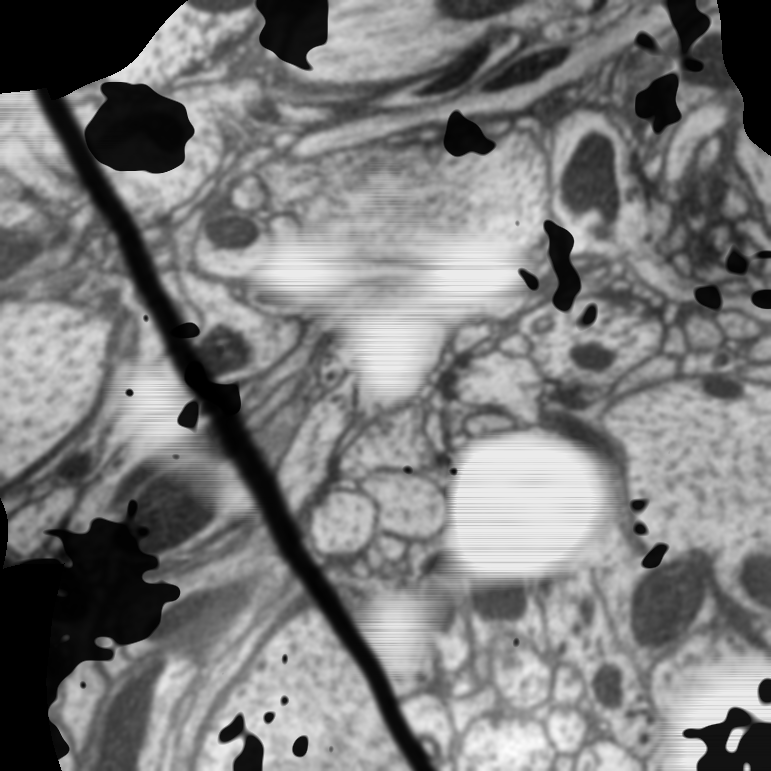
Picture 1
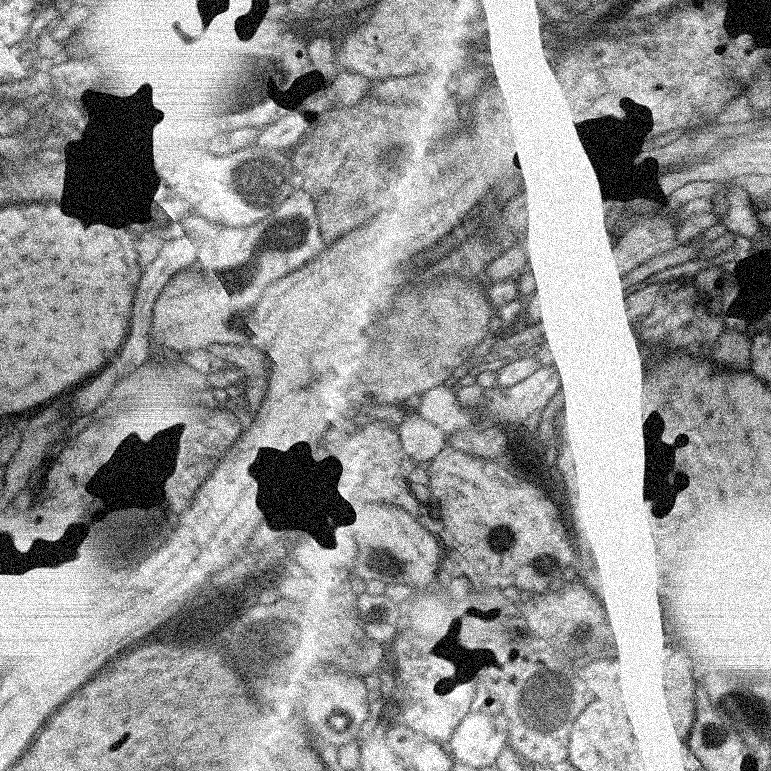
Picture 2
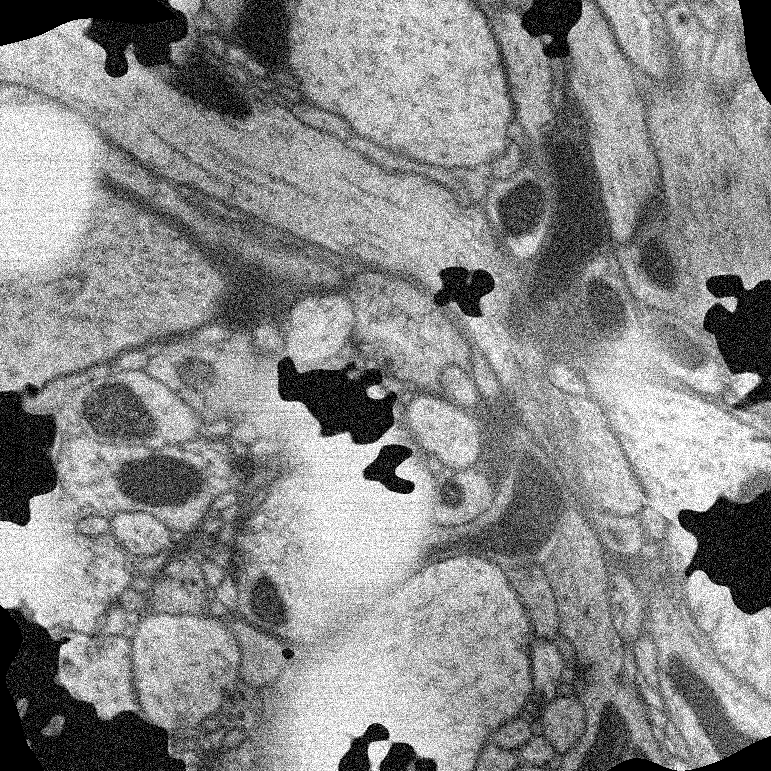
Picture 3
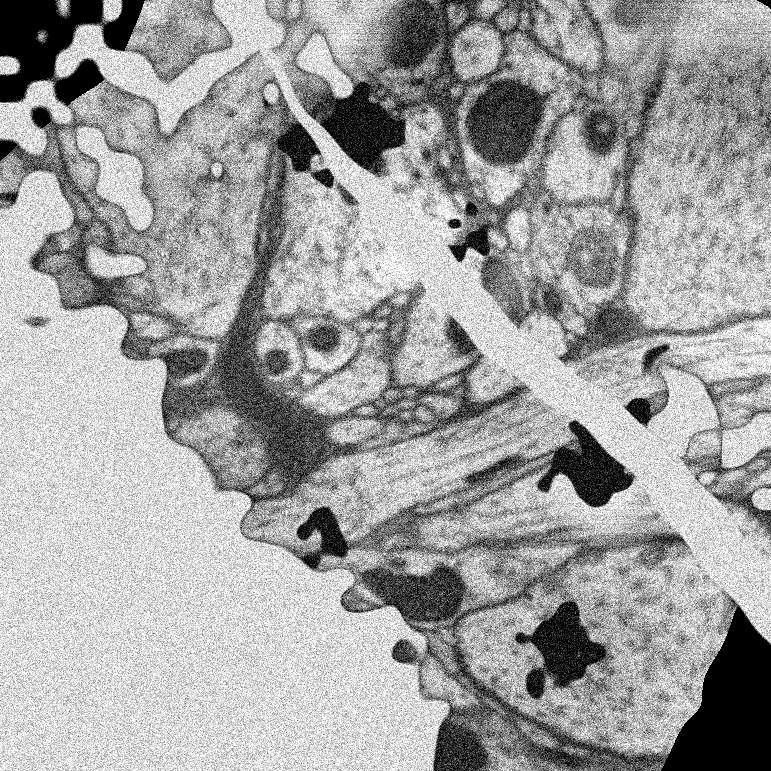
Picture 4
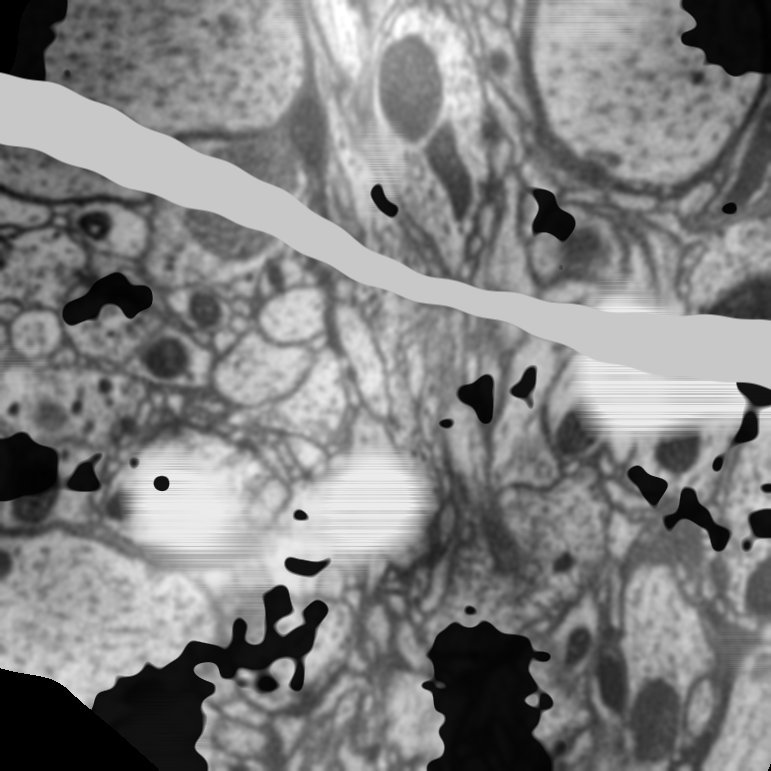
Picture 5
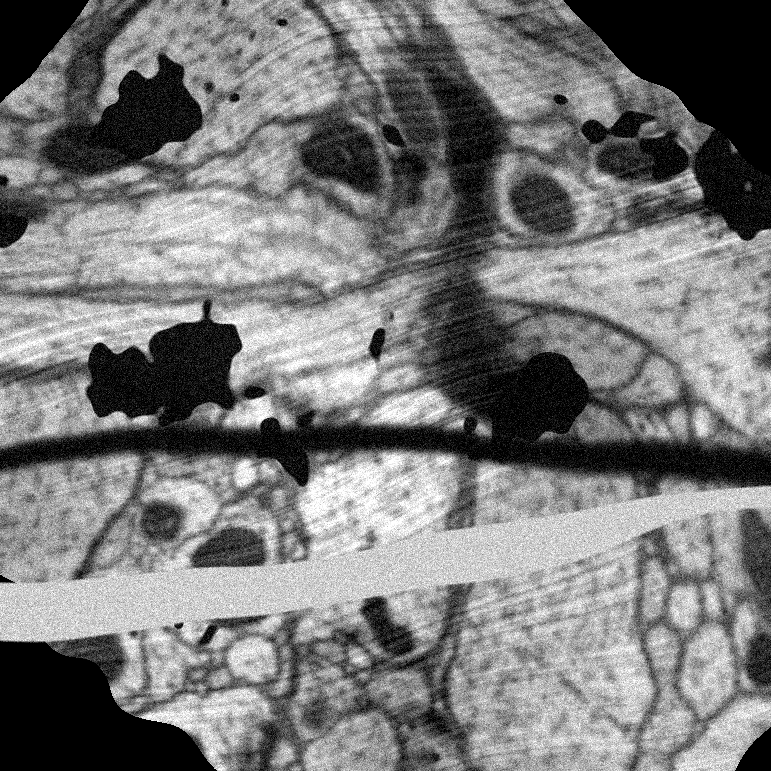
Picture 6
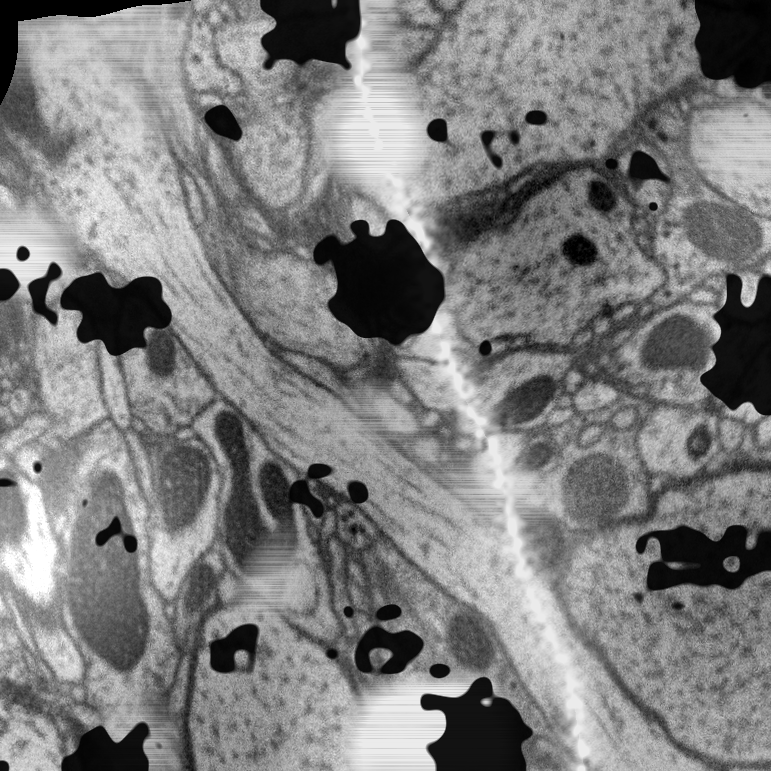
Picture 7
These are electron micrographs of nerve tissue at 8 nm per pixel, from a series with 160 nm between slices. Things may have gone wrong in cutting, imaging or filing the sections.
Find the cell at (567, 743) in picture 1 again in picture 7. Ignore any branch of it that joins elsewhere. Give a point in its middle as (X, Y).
(749, 296)

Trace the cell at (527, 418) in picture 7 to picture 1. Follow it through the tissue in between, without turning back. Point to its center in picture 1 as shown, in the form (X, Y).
(406, 504)

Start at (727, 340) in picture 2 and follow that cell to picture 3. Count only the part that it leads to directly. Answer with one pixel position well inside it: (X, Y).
(515, 733)

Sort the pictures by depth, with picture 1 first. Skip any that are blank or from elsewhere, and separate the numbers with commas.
1, 5, 2, 7, 4, 6, 3

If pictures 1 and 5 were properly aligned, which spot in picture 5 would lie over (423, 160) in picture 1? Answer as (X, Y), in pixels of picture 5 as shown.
(542, 594)

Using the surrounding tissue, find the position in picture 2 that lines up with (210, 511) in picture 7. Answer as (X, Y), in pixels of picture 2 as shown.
(208, 201)

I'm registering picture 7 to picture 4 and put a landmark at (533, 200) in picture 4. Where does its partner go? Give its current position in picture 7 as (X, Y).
(614, 403)

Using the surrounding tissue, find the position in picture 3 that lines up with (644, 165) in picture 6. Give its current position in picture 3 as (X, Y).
(687, 355)

